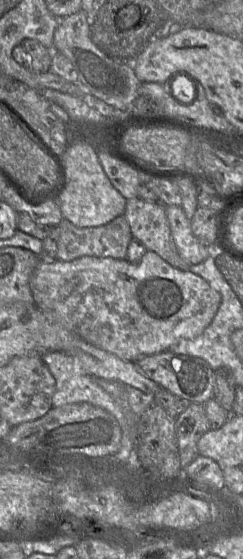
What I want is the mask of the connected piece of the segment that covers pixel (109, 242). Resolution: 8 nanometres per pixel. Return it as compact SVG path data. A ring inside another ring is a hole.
M124 214L110 223L79 228L67 219L58 224L59 239L56 259L72 261L83 256L126 259L130 241L133 239Z

